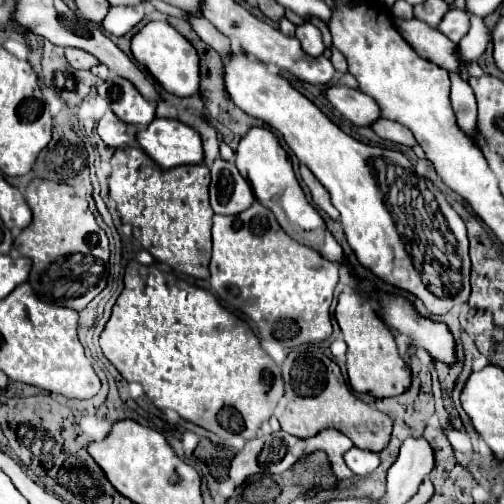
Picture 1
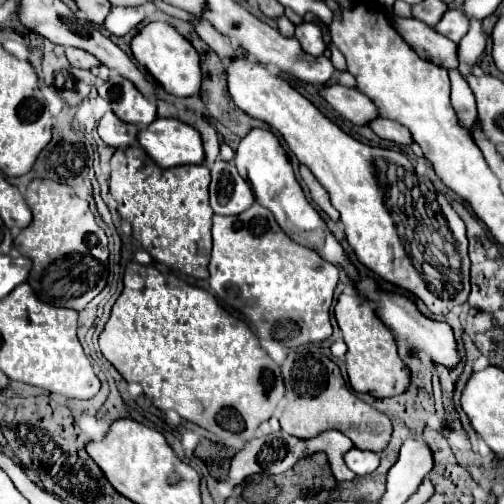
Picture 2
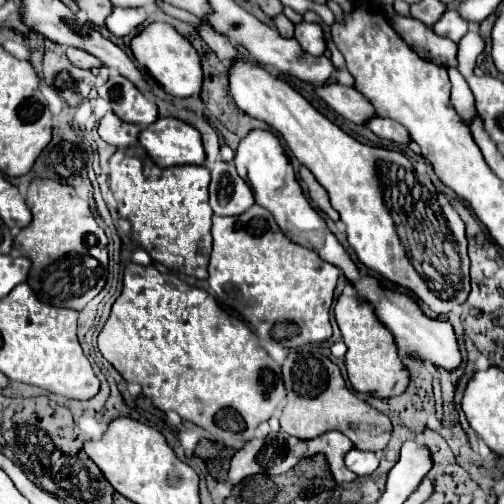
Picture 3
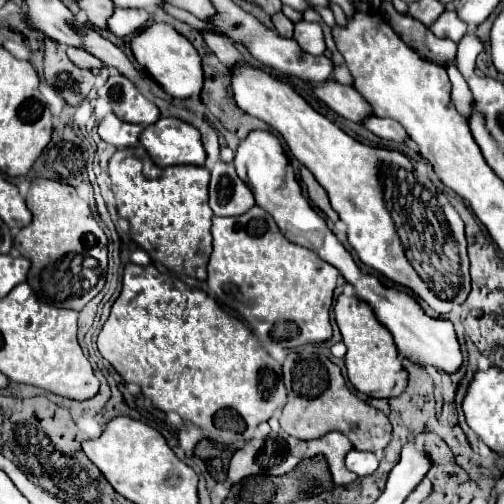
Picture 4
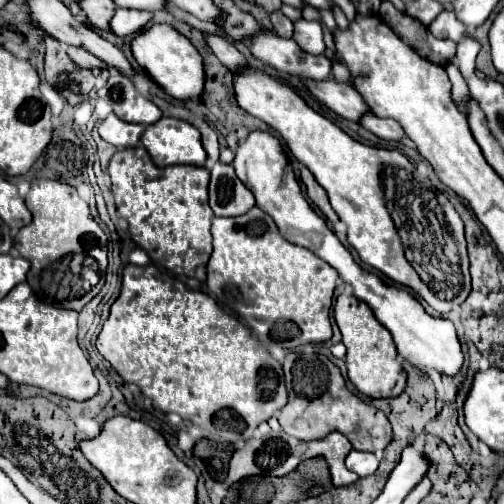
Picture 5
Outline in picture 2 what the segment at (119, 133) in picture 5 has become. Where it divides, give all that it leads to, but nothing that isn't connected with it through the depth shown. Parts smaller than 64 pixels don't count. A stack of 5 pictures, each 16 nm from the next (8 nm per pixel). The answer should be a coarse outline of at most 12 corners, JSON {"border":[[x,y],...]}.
{"border":[[106,112],[98,122],[100,138],[114,146],[132,146],[138,126]]}

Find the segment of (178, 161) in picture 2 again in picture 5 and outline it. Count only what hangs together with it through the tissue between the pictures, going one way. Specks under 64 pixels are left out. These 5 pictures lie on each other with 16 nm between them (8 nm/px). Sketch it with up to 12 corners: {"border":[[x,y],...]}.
{"border":[[150,124],[142,144],[156,166],[206,166],[196,128]]}

